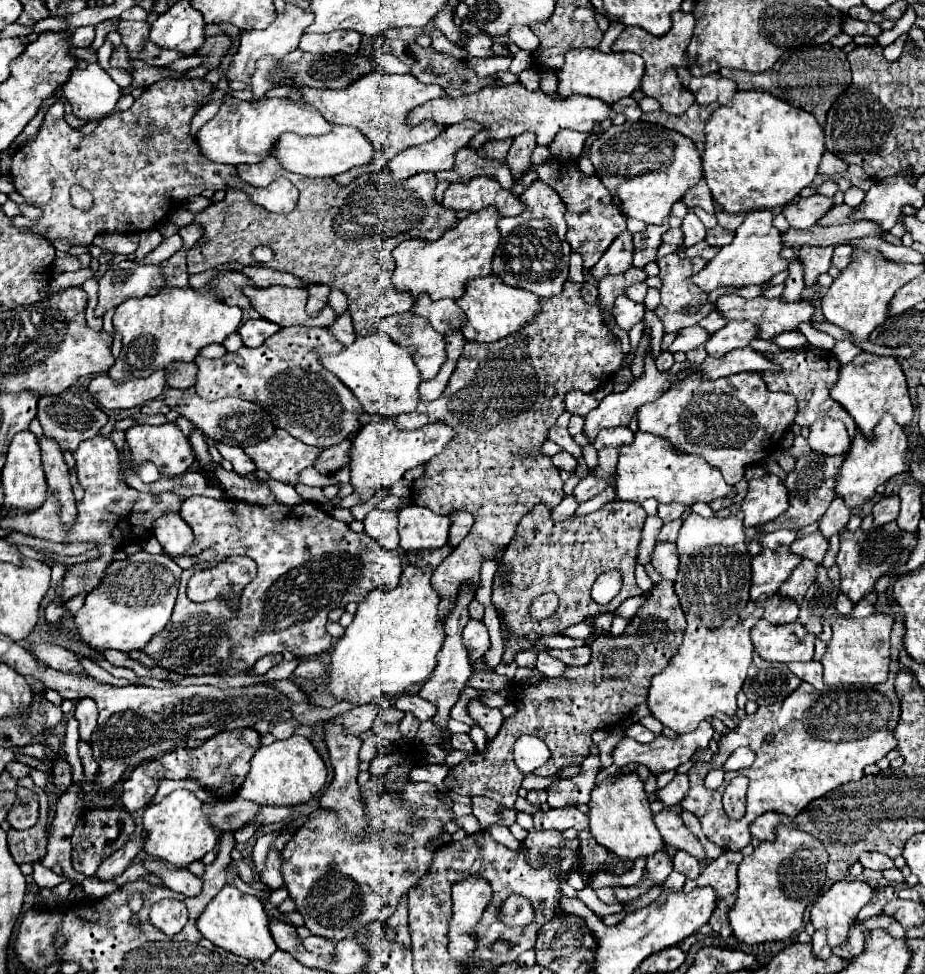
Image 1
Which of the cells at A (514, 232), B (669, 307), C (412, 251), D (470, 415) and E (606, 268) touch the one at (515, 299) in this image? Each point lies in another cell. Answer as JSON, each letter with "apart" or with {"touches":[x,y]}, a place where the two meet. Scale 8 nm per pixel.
{"A":{"touches":[514,286]},"B":"apart","C":{"touches":[471,281]},"D":{"touches":[509,334]},"E":"apart"}

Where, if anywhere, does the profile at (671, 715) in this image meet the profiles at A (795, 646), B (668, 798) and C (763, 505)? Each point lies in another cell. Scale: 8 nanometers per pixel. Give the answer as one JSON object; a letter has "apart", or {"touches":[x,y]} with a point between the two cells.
{"A":{"touches":[750,634]},"B":"apart","C":{"touches":[742,522]}}

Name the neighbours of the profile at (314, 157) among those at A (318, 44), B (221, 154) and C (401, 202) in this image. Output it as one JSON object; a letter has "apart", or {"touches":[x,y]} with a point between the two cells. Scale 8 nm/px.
{"A":"apart","B":{"touches":[299,134]},"C":{"touches":[311,177]}}

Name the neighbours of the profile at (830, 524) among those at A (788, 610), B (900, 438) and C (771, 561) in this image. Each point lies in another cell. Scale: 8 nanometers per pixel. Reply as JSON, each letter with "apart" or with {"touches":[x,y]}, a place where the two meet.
{"A":"apart","B":{"touches":[844,503]},"C":"apart"}

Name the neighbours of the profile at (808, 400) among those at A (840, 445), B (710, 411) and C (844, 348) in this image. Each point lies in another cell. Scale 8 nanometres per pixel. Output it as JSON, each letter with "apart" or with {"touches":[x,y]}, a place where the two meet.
{"A":{"touches":[835,419]},"B":{"touches":[781,391]},"C":{"touches":[836,357]}}

